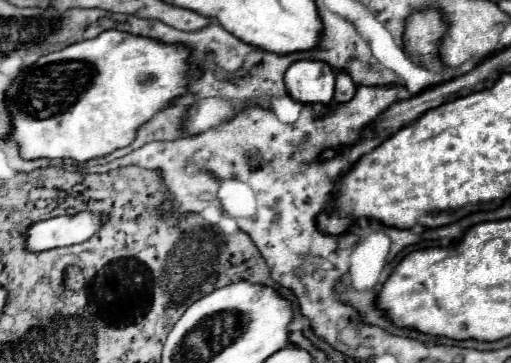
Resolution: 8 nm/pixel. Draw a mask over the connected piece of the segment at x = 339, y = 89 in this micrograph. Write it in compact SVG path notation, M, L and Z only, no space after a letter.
M338 72L336 74L336 90L334 90L334 100L336 102L348 102L352 100L356 92L356 86L352 82L352 78L346 72Z

